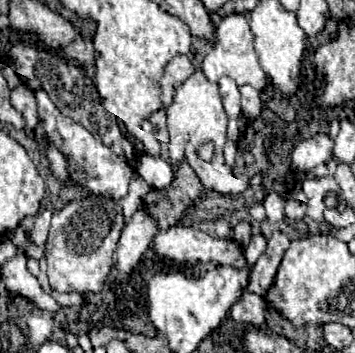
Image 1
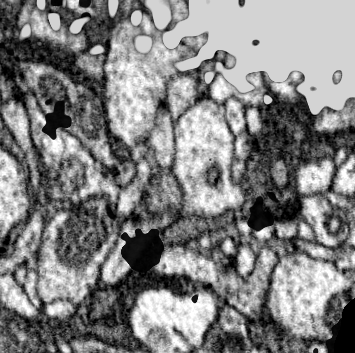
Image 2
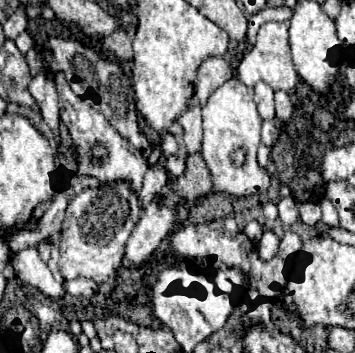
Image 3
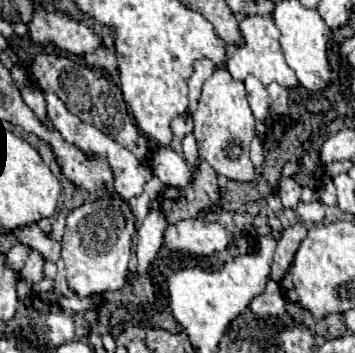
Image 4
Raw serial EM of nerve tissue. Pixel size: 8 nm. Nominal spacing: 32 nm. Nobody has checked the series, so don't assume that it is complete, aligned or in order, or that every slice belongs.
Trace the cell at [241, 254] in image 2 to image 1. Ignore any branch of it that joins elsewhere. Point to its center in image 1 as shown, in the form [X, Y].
[259, 245]

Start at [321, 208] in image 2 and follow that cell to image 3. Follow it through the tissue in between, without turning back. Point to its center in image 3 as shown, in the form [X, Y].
[345, 198]

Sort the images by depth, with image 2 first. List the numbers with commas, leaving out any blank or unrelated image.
2, 3, 1, 4

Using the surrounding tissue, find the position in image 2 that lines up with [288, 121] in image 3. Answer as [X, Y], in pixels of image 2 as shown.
[261, 138]

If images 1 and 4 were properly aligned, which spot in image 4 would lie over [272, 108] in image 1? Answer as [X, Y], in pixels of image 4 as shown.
[298, 102]

